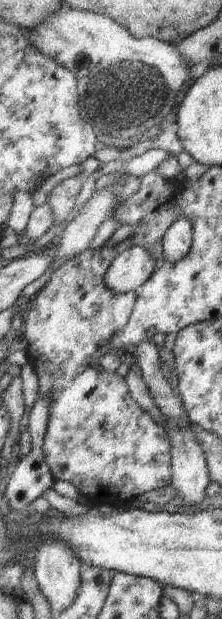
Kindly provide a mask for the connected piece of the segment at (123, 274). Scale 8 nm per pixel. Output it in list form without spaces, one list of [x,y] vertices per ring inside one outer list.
[[[131,246],[112,261],[105,276],[106,284],[118,294],[136,292],[150,280],[154,266],[156,262],[149,251],[144,247]]]

